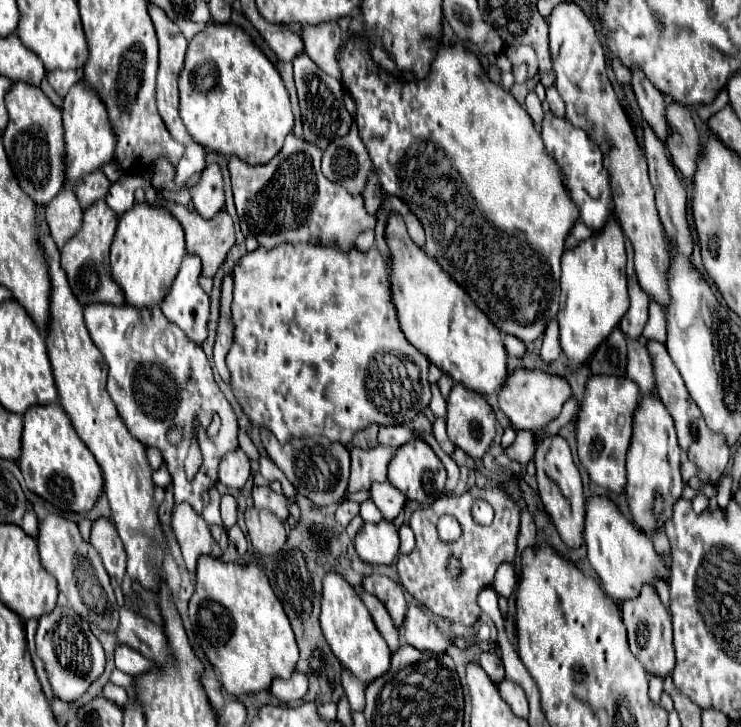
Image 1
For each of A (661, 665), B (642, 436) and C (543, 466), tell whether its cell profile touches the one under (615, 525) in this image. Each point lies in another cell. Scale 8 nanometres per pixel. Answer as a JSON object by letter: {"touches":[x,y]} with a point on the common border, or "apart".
{"A":{"touches":[638,596]},"B":{"touches":[639,529]},"C":{"touches":[584,519]}}

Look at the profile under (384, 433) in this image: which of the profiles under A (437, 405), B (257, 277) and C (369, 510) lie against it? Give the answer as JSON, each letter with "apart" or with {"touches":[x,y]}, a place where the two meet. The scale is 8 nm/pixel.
{"A":"apart","B":{"touches":[395,424]},"C":"apart"}

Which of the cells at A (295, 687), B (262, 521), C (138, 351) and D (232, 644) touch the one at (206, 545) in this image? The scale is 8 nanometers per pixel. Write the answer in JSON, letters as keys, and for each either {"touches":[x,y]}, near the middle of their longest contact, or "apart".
{"A":"apart","B":"apart","C":{"touches":[190,506]},"D":{"touches":[200,556]}}

